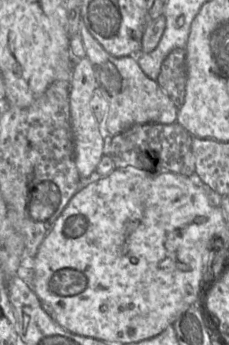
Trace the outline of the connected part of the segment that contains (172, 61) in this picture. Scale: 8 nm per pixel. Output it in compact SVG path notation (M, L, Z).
M177 48L163 61L157 83L179 109L185 100L186 50Z

